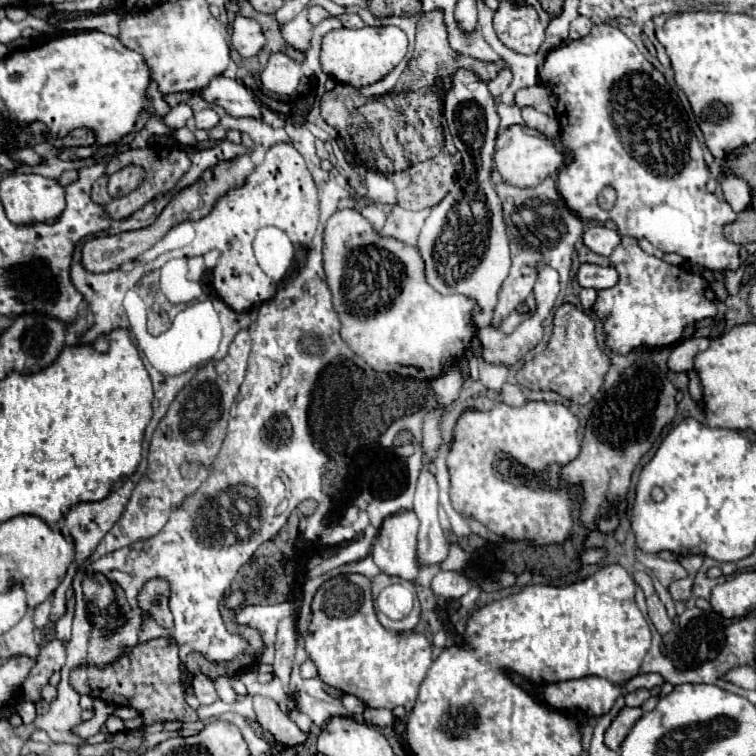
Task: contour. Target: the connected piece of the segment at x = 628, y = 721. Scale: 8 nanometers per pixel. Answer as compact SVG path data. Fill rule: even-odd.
M628 706L622 708L620 714L616 716L616 720L612 722L612 726L606 730L606 736L604 736L606 746L618 752L622 740L626 738L626 734L628 734L630 728L638 722L640 716L642 716L642 708L628 708Z

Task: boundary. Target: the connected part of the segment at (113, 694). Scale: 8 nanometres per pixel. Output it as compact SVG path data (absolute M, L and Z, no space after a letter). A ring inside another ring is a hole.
M158 638L150 642L142 642L124 654L116 664L106 668L94 666L78 666L70 674L72 686L80 694L88 694L90 698L100 696L114 706L134 706L140 716L144 716L144 726L164 722L164 720L180 720L180 722L194 722L198 720L196 712L184 700L184 684L182 684L182 670L178 648L174 640Z

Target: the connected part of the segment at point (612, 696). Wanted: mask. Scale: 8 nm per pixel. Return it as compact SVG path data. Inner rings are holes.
M638 674L632 680L626 680L624 684L612 684L612 682L598 678L598 676L586 676L580 680L566 680L566 682L556 682L556 684L544 686L544 698L553 709L570 711L576 707L580 708L582 712L586 712L588 716L598 718L598 716L610 712L610 708L614 706L618 696L626 696L628 692L636 692L638 688L650 690L652 686L660 686L660 684L664 684L664 680L658 674Z

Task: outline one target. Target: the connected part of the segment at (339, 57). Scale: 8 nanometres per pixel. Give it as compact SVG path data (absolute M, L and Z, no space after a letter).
M364 26L358 30L338 28L322 38L320 64L322 70L328 76L334 76L338 82L362 88L384 78L406 56L406 48L406 34L400 32L400 28L396 26Z

